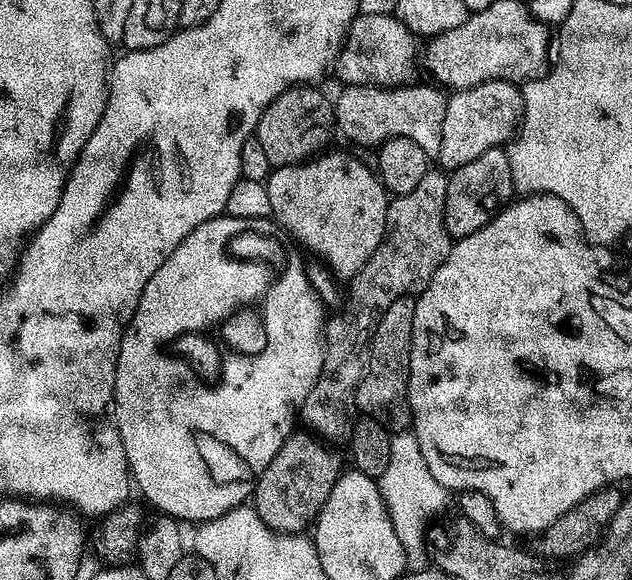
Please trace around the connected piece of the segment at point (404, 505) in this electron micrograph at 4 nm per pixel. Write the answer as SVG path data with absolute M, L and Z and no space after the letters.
M393 435L390 442L390 462L386 466L386 474L378 477L378 483L384 504L388 508L388 516L398 534L398 542L401 543L405 557L409 561L418 559L420 551L423 548L425 551L426 548L424 523L447 506L450 492L440 485L438 478L434 478L434 474L430 474L415 435Z

